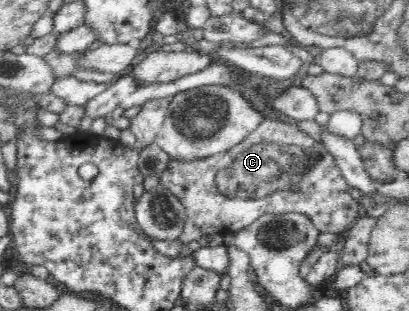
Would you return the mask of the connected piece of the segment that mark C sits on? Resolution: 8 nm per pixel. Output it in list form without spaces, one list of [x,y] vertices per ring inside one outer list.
[[[264,118],[245,141],[226,153],[190,162],[170,161],[159,181],[185,208],[186,221],[183,232],[178,237],[184,245],[211,233],[223,236],[240,231],[265,214],[302,213],[314,223],[320,233],[336,234],[345,233],[359,219],[358,201],[348,193],[349,186],[334,157],[326,151],[324,145],[312,139],[304,130],[280,119]]]

